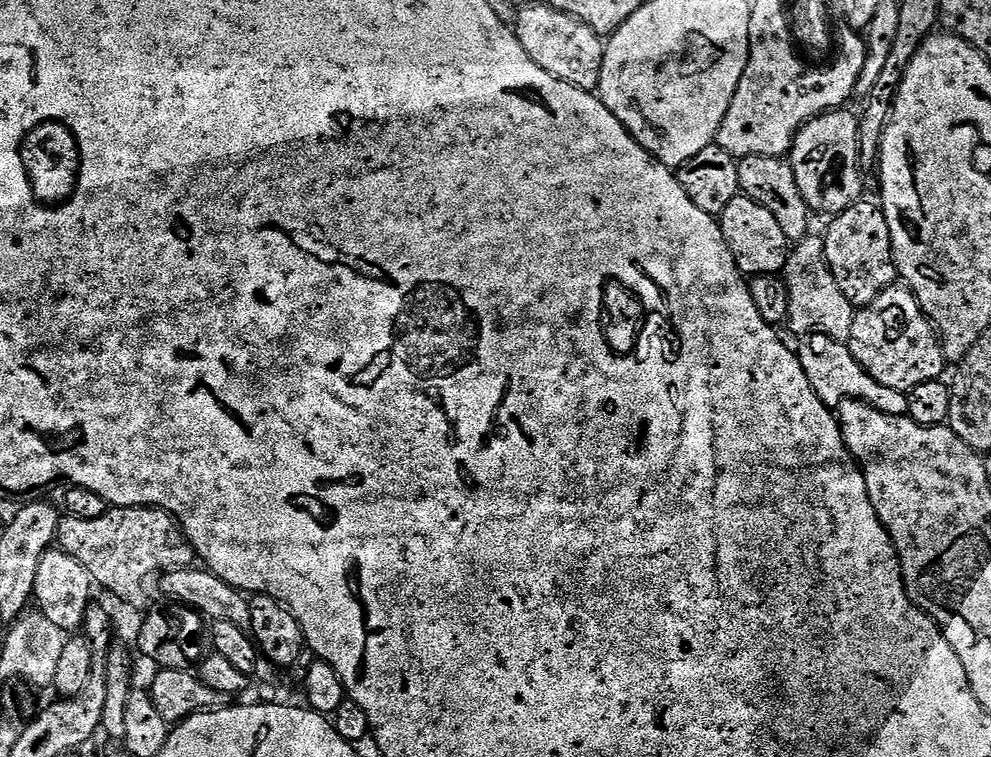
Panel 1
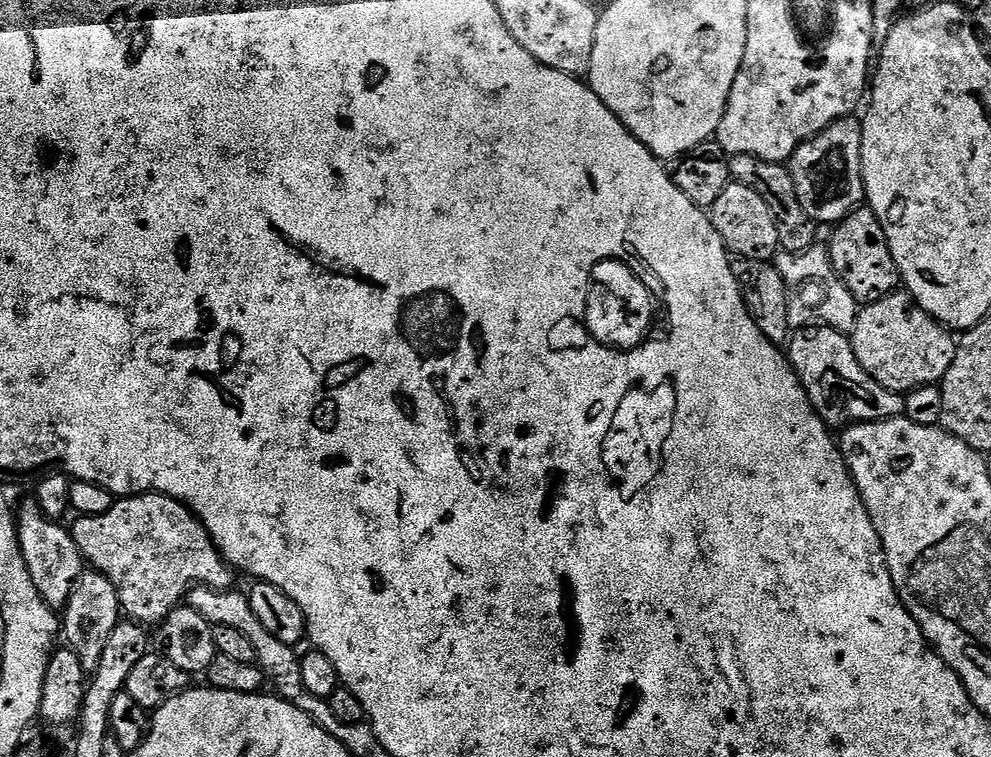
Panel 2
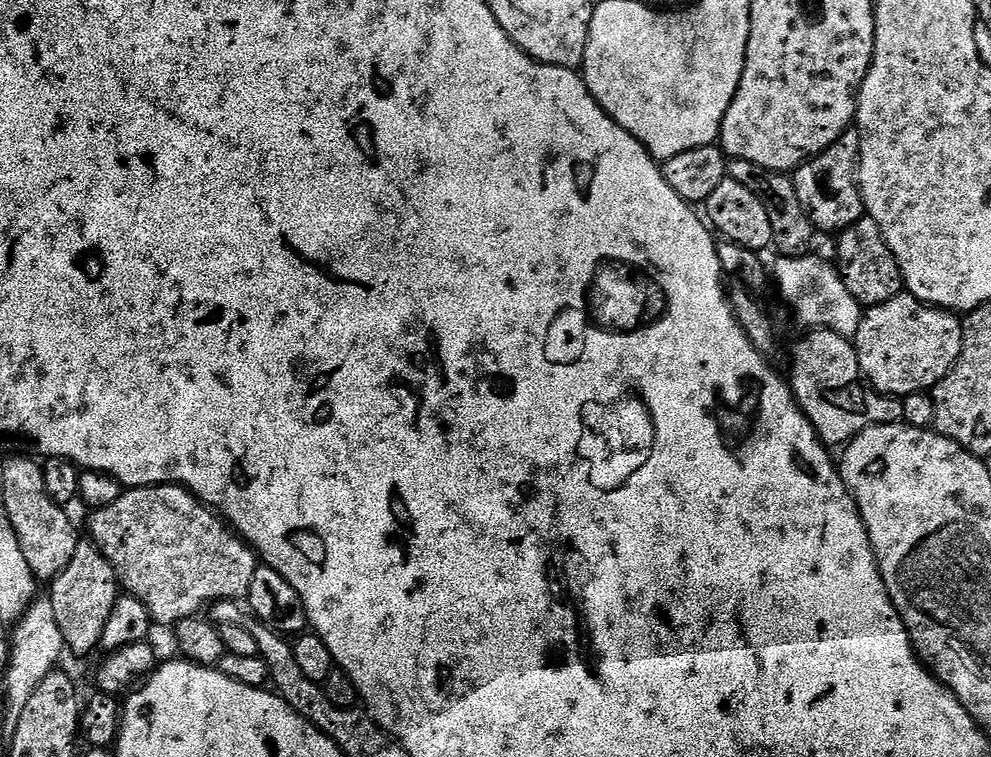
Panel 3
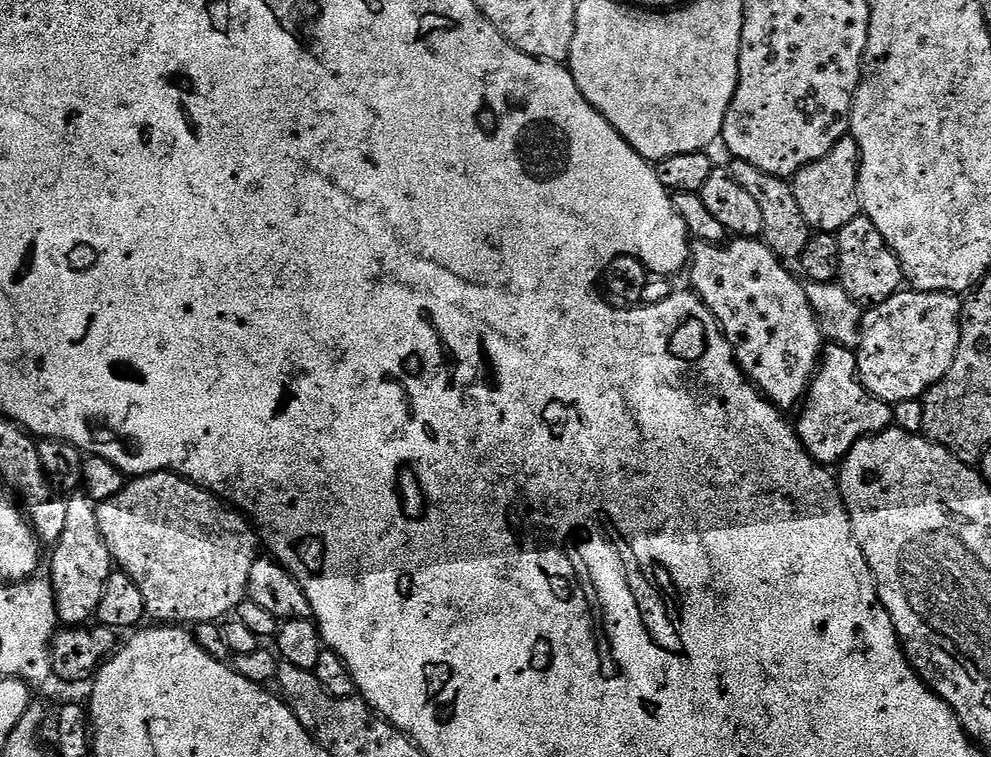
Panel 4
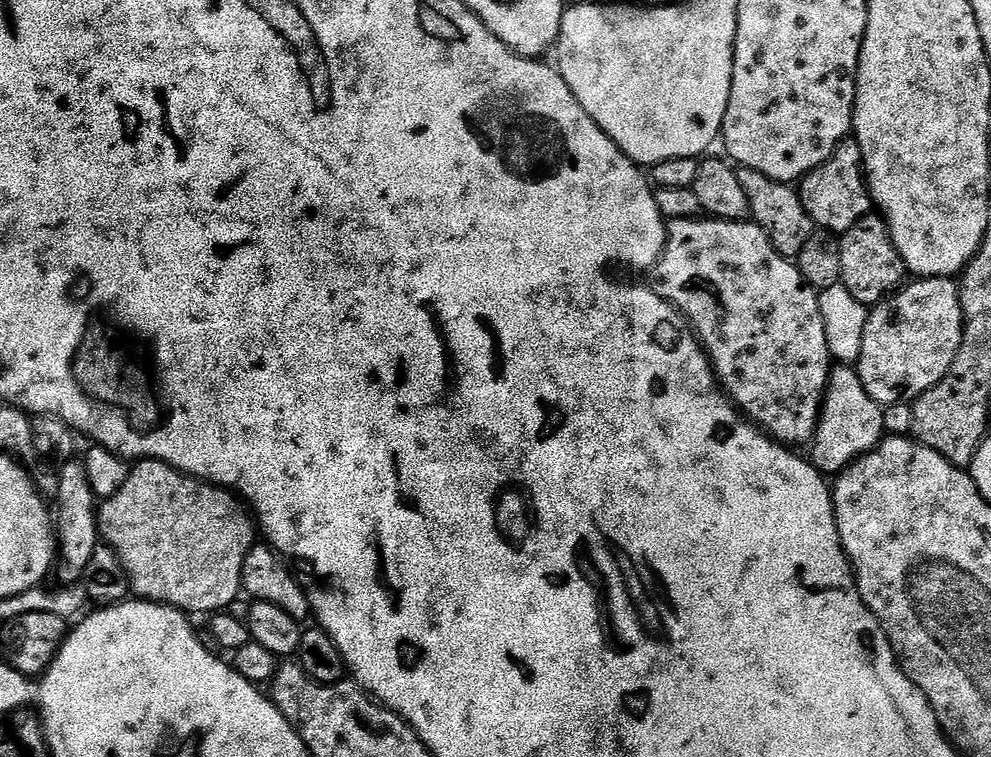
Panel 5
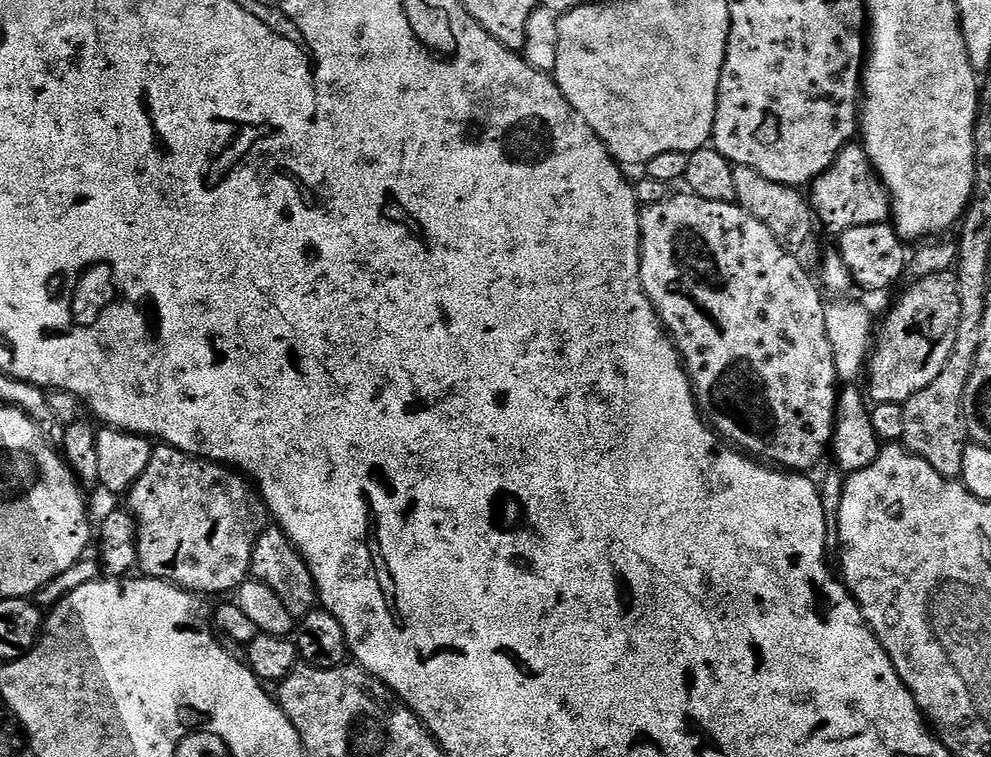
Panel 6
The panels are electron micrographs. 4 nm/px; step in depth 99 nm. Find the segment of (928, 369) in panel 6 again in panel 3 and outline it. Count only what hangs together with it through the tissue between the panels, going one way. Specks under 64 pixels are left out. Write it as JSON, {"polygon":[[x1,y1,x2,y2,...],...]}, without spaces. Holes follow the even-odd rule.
{"polygon":[[911,294,895,296,861,315,854,337,861,377,887,397,928,392,954,366,963,337,964,325,957,313,924,304]]}

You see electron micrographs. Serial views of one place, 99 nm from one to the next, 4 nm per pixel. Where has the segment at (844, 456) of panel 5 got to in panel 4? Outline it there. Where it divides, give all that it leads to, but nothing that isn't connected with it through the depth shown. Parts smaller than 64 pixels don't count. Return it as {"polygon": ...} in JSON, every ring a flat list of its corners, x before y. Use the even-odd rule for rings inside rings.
{"polygon":[[829,345,812,379,798,422,797,436,817,463,832,466,847,456,861,438,876,435,893,425,893,407,872,396,859,381,853,349]]}

